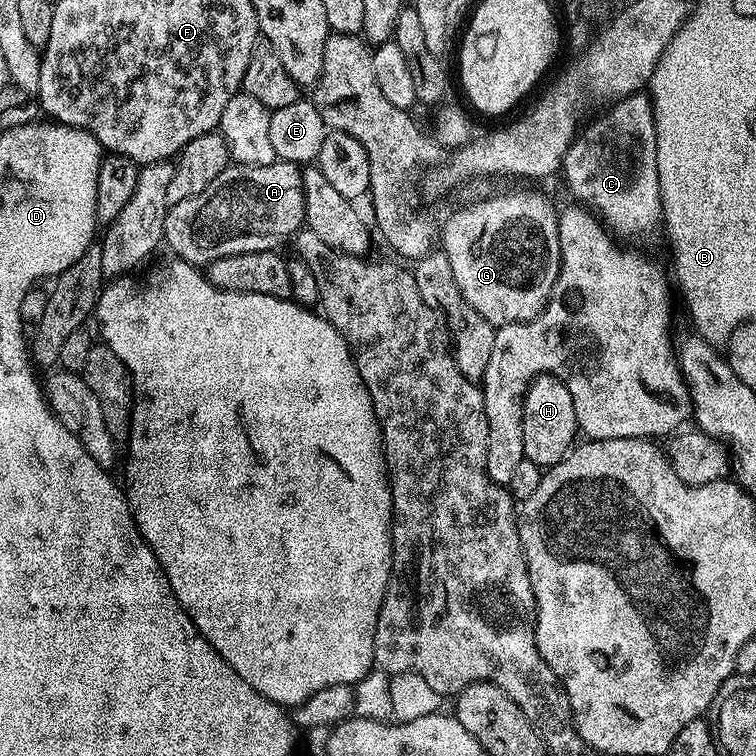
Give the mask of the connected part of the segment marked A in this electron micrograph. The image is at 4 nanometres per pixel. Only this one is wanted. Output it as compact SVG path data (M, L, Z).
M278 159L266 166L233 163L202 194L169 207L163 243L172 247L173 257L206 266L226 254L273 250L283 236L295 237L305 224L304 183L297 165Z

